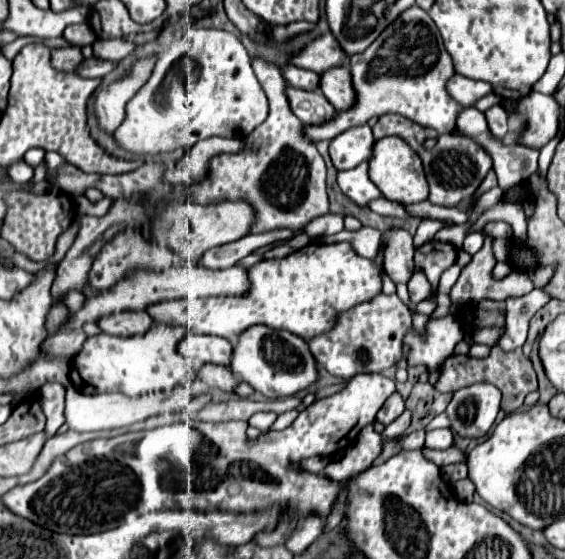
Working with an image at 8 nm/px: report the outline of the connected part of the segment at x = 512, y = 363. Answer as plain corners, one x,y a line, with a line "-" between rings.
492,347
490,355
486,359
474,359
474,357
468,357
468,355
452,355
452,357
448,357
440,365
440,377
438,377
436,385
434,385
434,389
440,391
440,393
456,393
458,389
470,387
474,383
492,383
492,385
496,385
502,391
502,397
504,397
502,399
502,409
506,413
512,413
518,407
522,407
524,397
538,389
536,371
534,371
530,359
522,353
522,349
506,353
500,347

